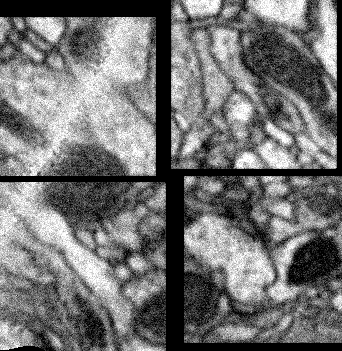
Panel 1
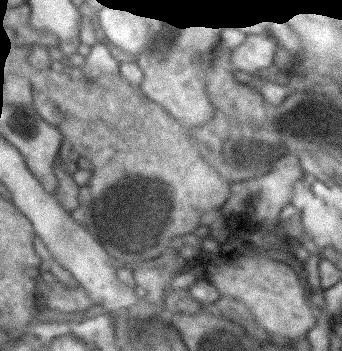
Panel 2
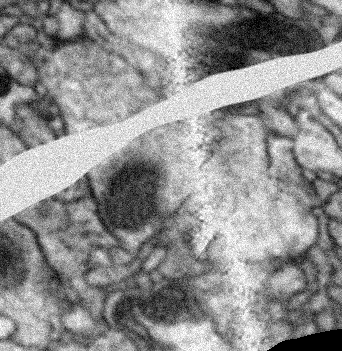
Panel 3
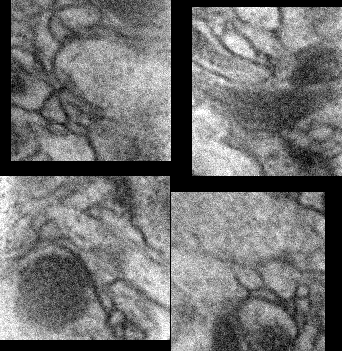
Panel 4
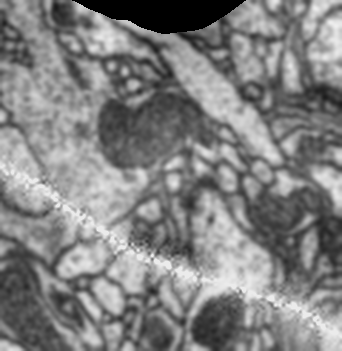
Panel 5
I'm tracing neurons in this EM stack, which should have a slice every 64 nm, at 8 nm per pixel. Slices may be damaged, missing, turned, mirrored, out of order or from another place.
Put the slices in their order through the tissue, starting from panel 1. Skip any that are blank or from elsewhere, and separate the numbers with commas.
1, 5, 2, 4, 3

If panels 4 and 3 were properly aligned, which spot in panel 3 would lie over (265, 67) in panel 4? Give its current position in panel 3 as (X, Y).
(291, 102)

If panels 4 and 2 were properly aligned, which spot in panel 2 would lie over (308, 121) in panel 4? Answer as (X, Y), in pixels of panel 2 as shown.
(281, 106)

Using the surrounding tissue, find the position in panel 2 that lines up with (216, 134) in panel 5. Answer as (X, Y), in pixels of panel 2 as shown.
(127, 264)

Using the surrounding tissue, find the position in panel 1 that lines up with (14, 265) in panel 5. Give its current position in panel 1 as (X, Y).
(242, 60)

